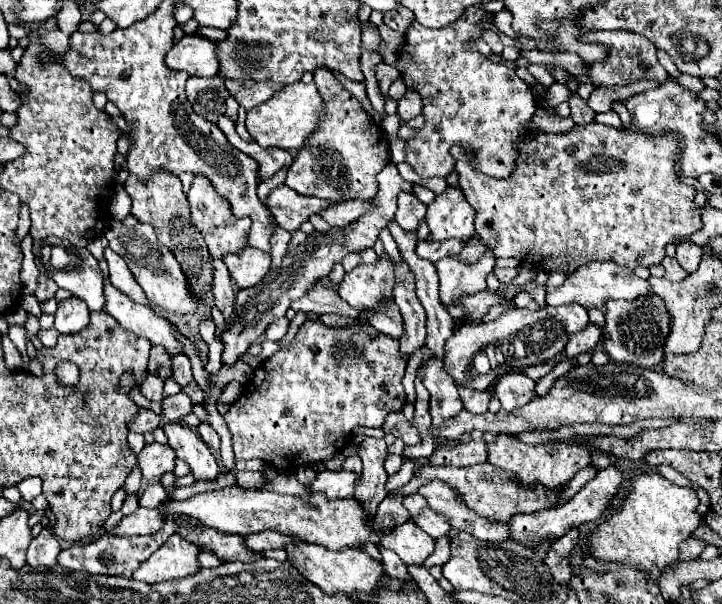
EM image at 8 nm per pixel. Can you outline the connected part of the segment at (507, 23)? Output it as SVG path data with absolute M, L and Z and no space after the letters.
M507 10L497 12L495 18L493 18L493 24L495 24L495 28L497 28L499 32L503 32L503 34L507 34L507 36L511 36L511 38L519 38L519 34L513 32L513 28L511 28L511 12L507 12Z

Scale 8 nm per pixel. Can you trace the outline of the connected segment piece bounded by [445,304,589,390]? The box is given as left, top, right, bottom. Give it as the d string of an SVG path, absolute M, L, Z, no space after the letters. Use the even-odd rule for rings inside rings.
M579 304L543 306L535 312L511 308L497 320L463 324L445 344L445 372L451 374L455 382L461 382L473 390L487 390L501 374L507 374L511 370L525 370L527 366L555 358L565 348L569 336L583 330L587 324L587 310ZM479 352L485 352L489 358L489 372L485 374L479 374L473 366L473 360Z

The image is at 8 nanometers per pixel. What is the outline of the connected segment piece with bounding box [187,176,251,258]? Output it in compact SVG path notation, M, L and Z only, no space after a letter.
M195 176L193 186L187 194L189 198L189 206L191 206L191 218L193 224L201 230L209 252L217 258L229 254L229 252L241 252L243 248L247 248L247 230L251 228L251 220L247 218L237 218L231 212L231 204L227 204L227 200L223 200L223 196L219 196L215 192L215 188L211 188L209 180L205 176Z

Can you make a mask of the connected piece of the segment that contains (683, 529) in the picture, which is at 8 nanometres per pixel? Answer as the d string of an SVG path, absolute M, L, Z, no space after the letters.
M659 474L635 476L621 508L591 532L591 554L603 562L629 564L657 582L663 568L679 562L679 544L705 524L697 514L697 506L699 500L693 488L675 486Z

